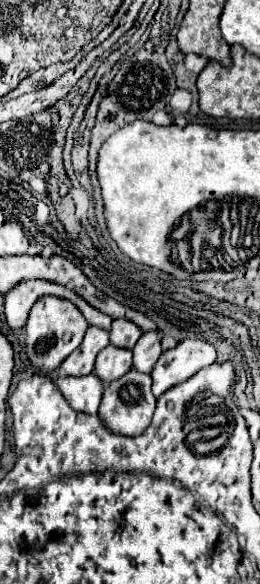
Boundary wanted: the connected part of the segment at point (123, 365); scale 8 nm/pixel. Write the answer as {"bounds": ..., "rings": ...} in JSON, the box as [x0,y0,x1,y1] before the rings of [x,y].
{"bounds":[95,344,131,384],"rings":[[[109,344],[105,350],[101,350],[97,354],[95,374],[105,384],[121,378],[129,368],[131,368],[131,350],[129,348],[113,348],[113,344]]]}

